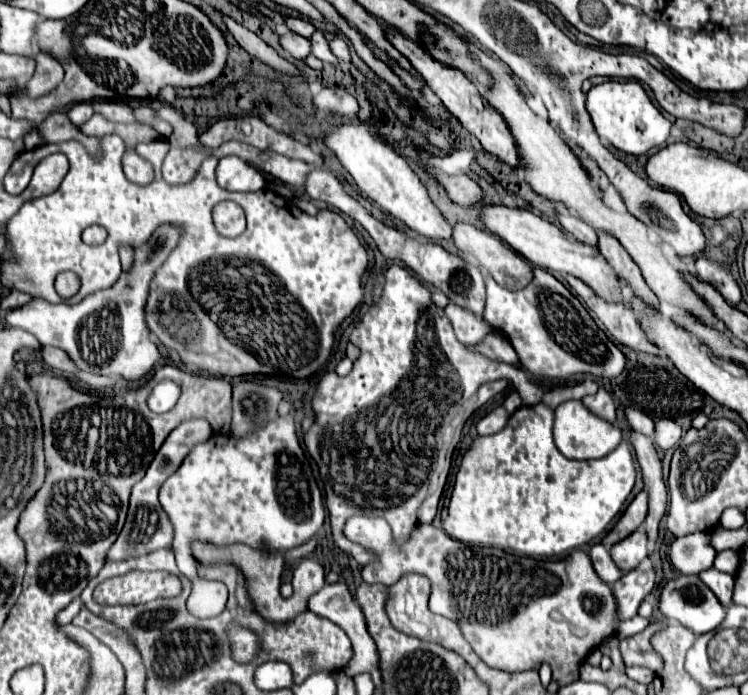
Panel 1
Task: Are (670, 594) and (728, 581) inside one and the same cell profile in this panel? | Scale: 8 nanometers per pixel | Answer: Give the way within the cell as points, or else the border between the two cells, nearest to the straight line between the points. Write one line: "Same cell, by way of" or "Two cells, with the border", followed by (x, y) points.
Two cells, with the border (699, 575), (702, 582), (706, 584), (707, 589), (710, 589), (711, 593), (714, 593), (715, 597), (718, 598), (720, 604), (727, 607)

